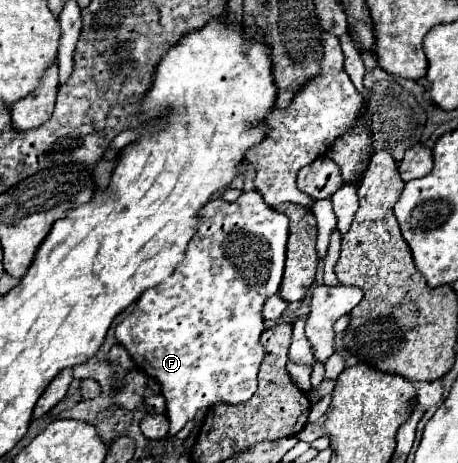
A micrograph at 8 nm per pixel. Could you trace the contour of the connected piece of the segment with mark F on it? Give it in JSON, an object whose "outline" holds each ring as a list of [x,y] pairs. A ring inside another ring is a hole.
{"outline":[[[258,191],[242,193],[232,203],[212,199],[200,211],[200,217],[202,223],[176,271],[168,281],[144,291],[132,313],[116,327],[116,341],[128,349],[136,367],[160,383],[166,397],[170,435],[176,435],[200,409],[208,409],[214,403],[238,405],[254,395],[256,375],[264,357],[264,349],[258,343],[264,331],[262,305],[278,293],[284,273],[288,217],[266,205]]]}

